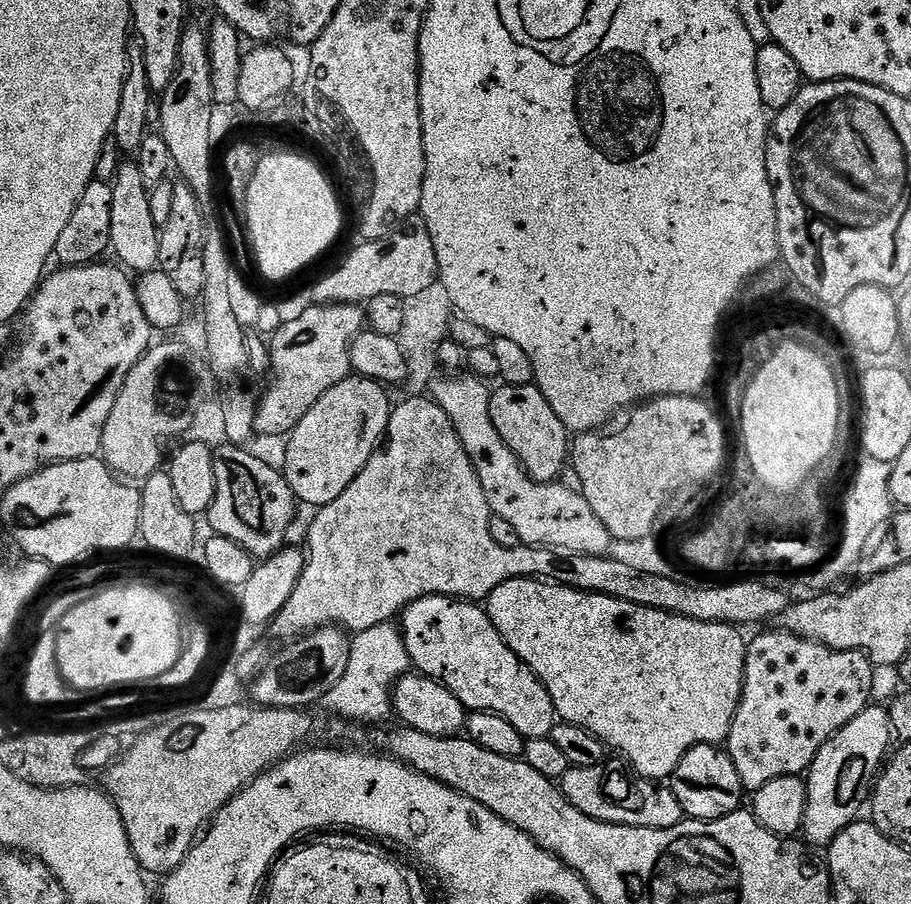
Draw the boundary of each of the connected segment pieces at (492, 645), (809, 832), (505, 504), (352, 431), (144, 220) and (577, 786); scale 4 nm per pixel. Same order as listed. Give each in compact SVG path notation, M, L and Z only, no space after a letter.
M424 596L420 600L415 600L413 604L409 604L408 607L404 609L398 620L398 627L400 635L404 638L404 645L408 651L408 657L412 659L412 668L421 676L429 676L431 680L445 684L445 686L464 703L465 709L471 710L472 712L493 712L502 718L506 718L506 722L510 722L510 726L514 726L514 730L518 730L518 734L522 734L525 741L537 740L543 736L551 737L552 727L558 723L558 717L556 707L550 698L550 694L546 690L546 686L518 659L514 654L514 650L510 650L510 646L506 646L502 634L498 634L494 622L490 622L487 611L485 611L479 603L457 600L454 596Z
M869 706L862 709L849 724L842 726L842 730L835 732L824 743L822 750L818 750L812 767L806 773L807 796L802 836L809 845L812 843L820 850L827 849L837 834L859 817L856 815L860 807L869 803L891 740L894 740L894 733L888 708Z
M454 374L452 378L442 378L442 376L437 377L431 384L430 395L441 406L442 410L446 412L447 417L450 418L451 424L455 428L455 432L459 436L459 440L463 444L463 448L467 452L467 456L470 457L472 465L475 467L475 472L478 474L479 481L482 482L483 493L486 494L487 504L490 506L493 515L498 516L510 523L513 526L515 533L518 534L521 543L527 547L544 547L544 548L557 548L560 551L572 552L572 553L582 553L584 556L602 556L607 555L611 551L611 545L613 543L612 536L609 531L606 530L602 522L600 522L597 516L594 514L590 507L590 504L586 502L583 493L580 493L577 489L568 488L562 482L553 483L538 483L537 480L533 479L532 476L528 475L528 472L517 462L516 456L509 447L502 442L501 435L498 434L498 430L494 427L494 422L490 419L490 408L489 408L489 398L491 396L491 391L487 389L478 379L472 376L456 376L460 374Z
M349 374L345 380L338 382L338 386L330 386L330 390L326 390L326 394L322 394L322 398L310 406L306 418L302 418L302 422L298 422L296 429L287 437L288 449L284 452L282 471L292 495L301 505L312 504L311 507L317 509L332 504L334 498L338 498L338 494L342 494L342 490L346 490L346 486L358 478L366 462L370 462L388 432L388 419L393 409L384 391L385 385L376 380Z
M121 163L116 172L116 177L111 182L114 194L114 207L110 210L110 245L111 251L116 251L116 256L121 265L129 273L143 274L153 271L160 263L158 246L160 245L160 228L150 215L150 202L148 194L150 189L142 178L139 163Z
M605 762L585 768L569 767L567 774L558 782L559 791L564 793L569 804L582 810L582 814L607 824L672 828L685 819L682 806L678 798L674 798L671 787L655 780L643 779L629 771L623 763L620 764Z

